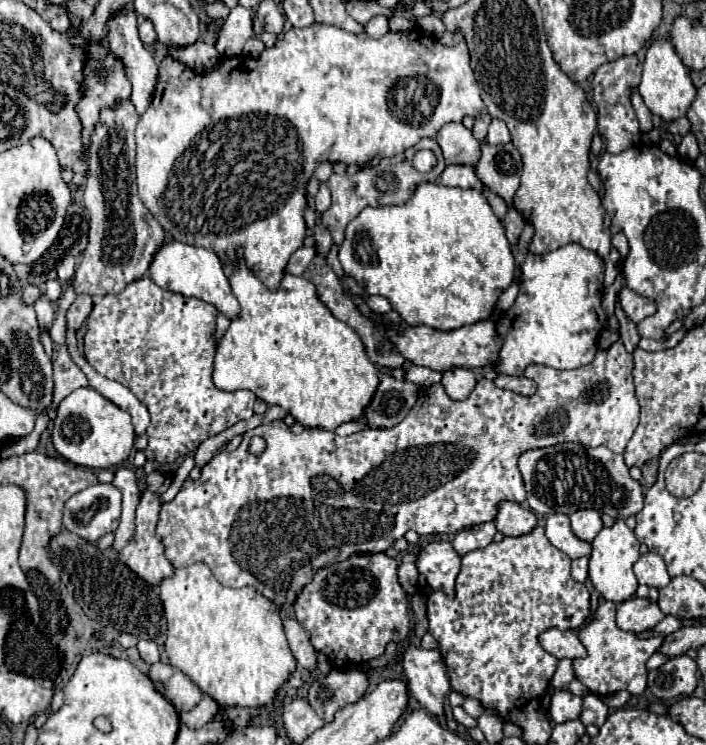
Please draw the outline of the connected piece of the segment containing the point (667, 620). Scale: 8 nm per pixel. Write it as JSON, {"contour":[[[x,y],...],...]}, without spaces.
{"contour":[[[665,616],[655,628],[651,630],[645,630],[645,632],[639,632],[637,636],[639,638],[651,638],[651,636],[667,636],[667,634],[673,634],[681,628],[681,620],[673,618],[673,616]]]}

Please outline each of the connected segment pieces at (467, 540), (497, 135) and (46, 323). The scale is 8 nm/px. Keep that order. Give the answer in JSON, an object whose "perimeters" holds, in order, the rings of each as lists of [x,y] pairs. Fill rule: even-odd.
{"perimeters":[[[[485,522],[485,524],[474,525],[465,530],[461,530],[459,534],[455,534],[453,538],[453,548],[457,550],[457,554],[465,556],[471,550],[477,548],[485,548],[487,544],[491,544],[493,536],[495,536],[495,524],[493,522]]],[[[491,120],[491,124],[489,124],[489,132],[487,132],[487,136],[485,136],[485,144],[491,144],[491,146],[499,146],[499,144],[505,144],[505,142],[509,142],[511,140],[511,136],[509,136],[509,130],[507,130],[507,126],[505,126],[505,122],[501,122],[501,120]]],[[[43,294],[37,302],[35,302],[35,312],[37,312],[37,322],[39,322],[39,328],[41,330],[51,330],[51,324],[53,324],[53,316],[55,316],[55,310],[49,302],[49,298]]]]}

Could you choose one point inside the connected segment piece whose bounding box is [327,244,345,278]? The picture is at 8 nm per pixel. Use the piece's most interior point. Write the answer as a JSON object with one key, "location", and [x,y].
{"location":[332,256]}

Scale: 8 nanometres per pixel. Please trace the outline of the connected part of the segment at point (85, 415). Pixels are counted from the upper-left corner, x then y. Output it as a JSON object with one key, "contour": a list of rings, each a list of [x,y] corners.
{"contour":[[[77,388],[67,398],[61,400],[57,408],[57,418],[53,420],[51,440],[55,450],[69,462],[93,470],[113,468],[125,462],[134,445],[135,432],[131,416],[115,406],[111,400],[103,398],[93,388]]]}

